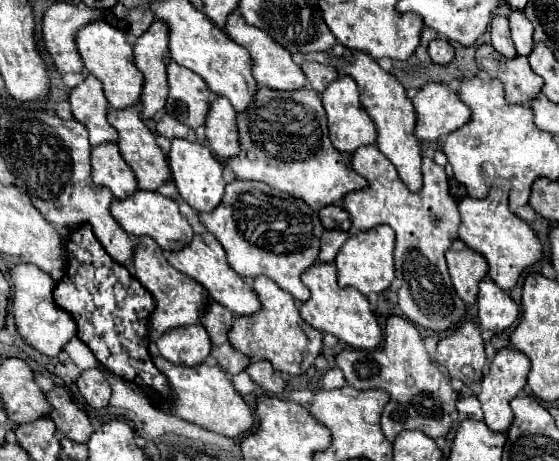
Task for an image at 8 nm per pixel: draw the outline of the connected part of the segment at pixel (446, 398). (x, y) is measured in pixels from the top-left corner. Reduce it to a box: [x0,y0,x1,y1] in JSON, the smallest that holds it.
[336,316,458,442]

